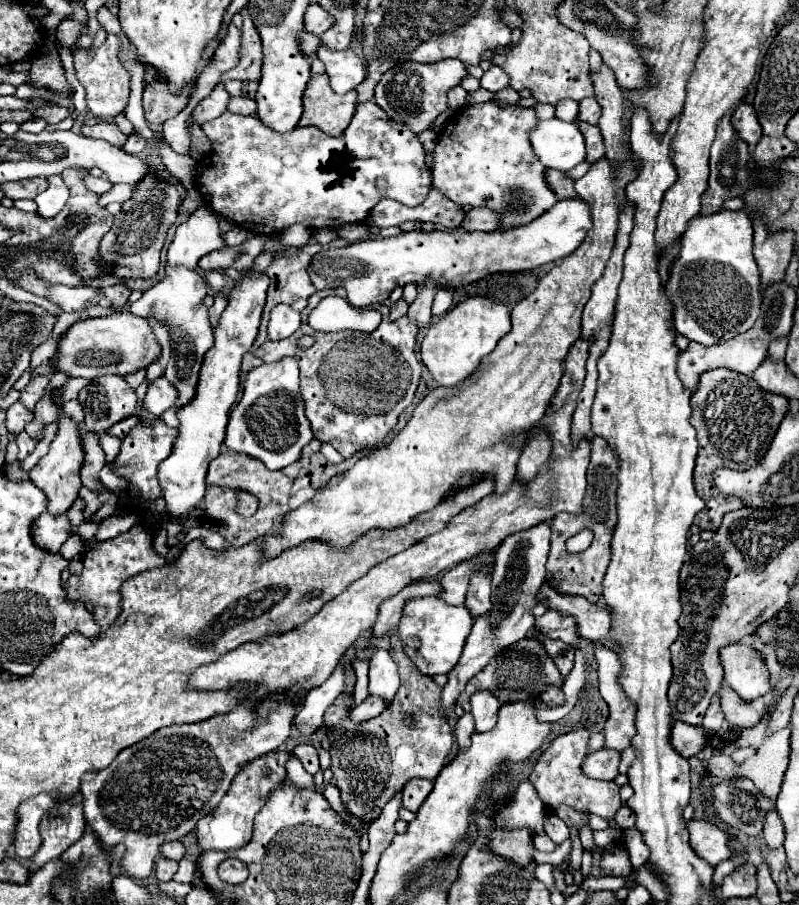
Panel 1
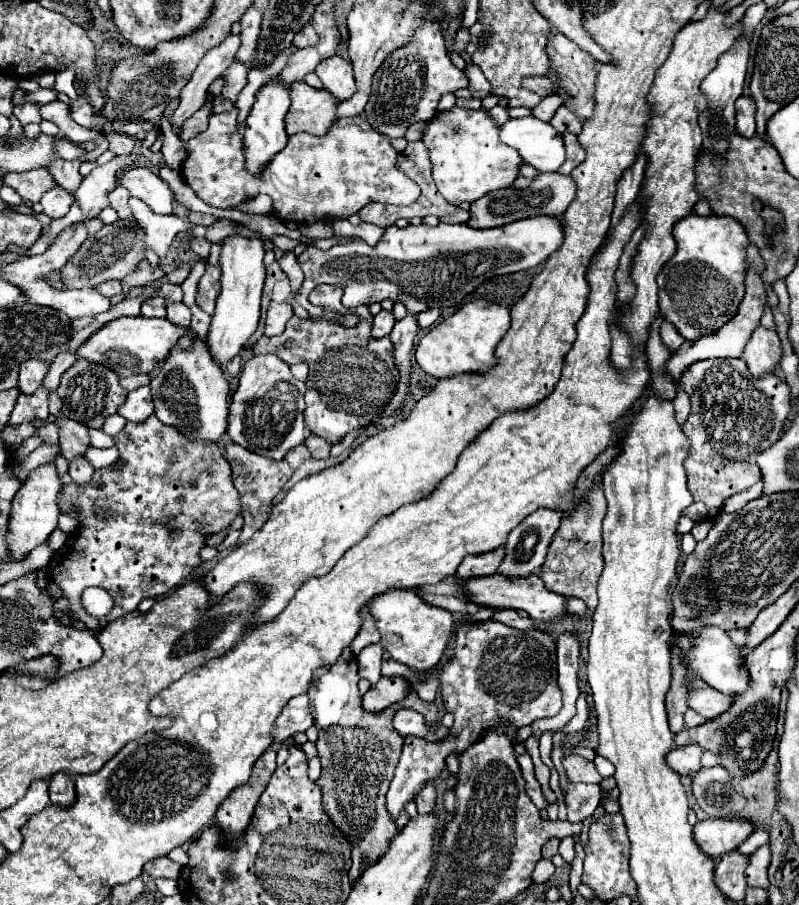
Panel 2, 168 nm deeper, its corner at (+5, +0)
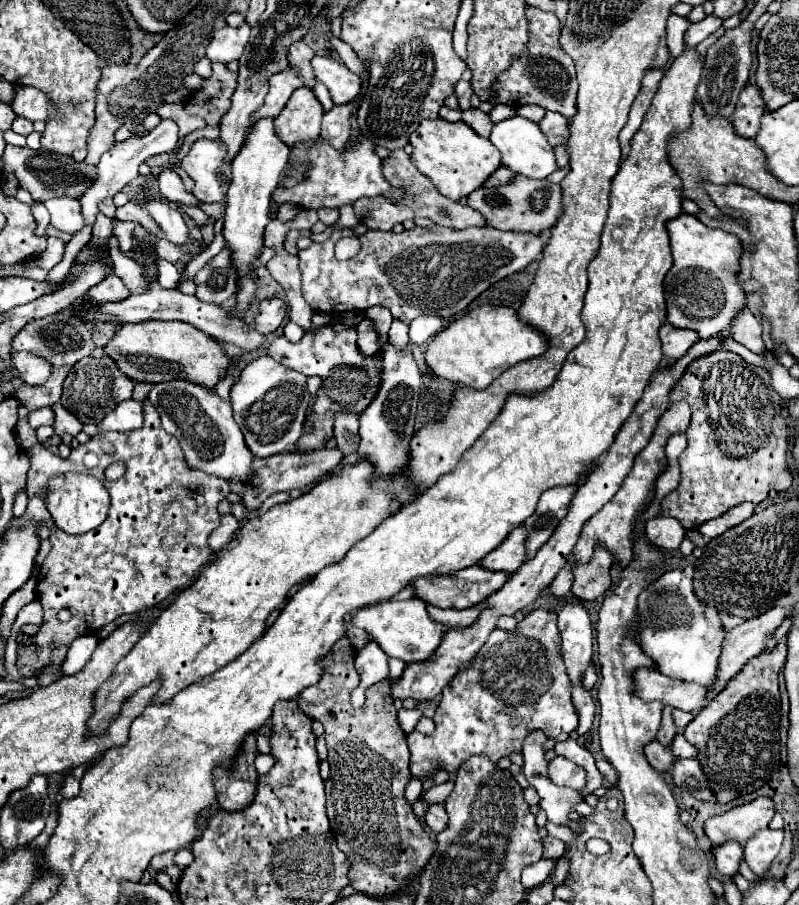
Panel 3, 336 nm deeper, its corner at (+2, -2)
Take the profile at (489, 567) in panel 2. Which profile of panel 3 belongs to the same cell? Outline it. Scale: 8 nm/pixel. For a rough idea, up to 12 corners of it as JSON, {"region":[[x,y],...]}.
{"region":[[516,527],[480,565],[514,573],[526,561],[526,531]]}

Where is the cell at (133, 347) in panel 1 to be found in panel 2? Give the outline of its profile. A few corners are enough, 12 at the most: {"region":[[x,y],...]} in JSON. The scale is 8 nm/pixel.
{"region":[[119,317],[77,349],[119,377],[153,373],[185,327]]}

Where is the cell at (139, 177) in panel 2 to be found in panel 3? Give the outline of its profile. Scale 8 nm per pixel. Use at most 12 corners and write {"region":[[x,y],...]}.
{"region":[[144,189],[152,219],[166,231],[174,245],[188,245],[190,253],[200,243],[188,241],[188,227],[176,207],[164,199],[152,199]]}

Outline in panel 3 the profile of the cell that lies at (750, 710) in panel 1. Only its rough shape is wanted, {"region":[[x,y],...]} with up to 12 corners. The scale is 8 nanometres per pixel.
{"region":[[654,669],[634,673],[636,695],[698,715],[708,689]]}

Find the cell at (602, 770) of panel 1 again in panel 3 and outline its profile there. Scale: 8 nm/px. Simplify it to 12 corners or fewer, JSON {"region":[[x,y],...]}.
{"region":[[554,757],[548,773],[556,785],[582,789],[586,771],[566,757]]}

